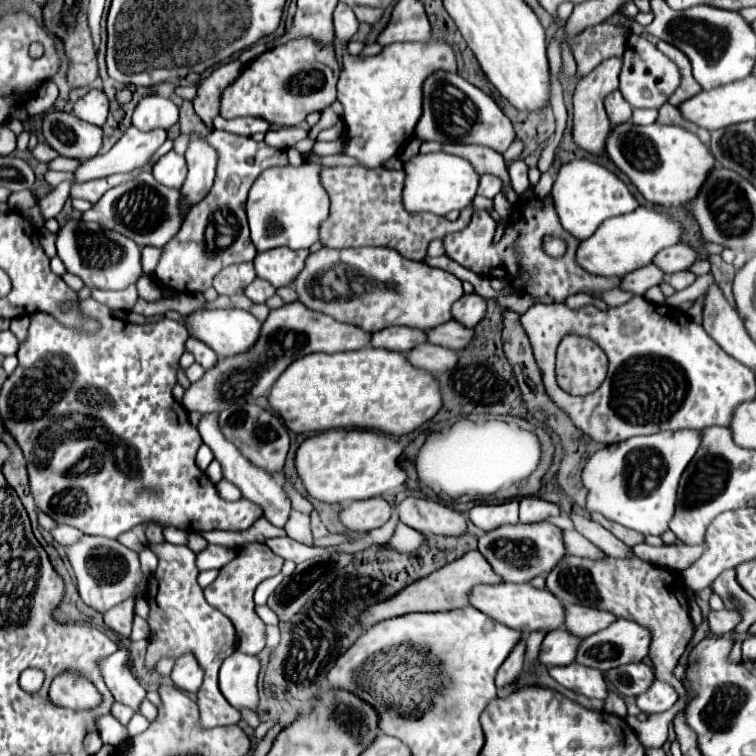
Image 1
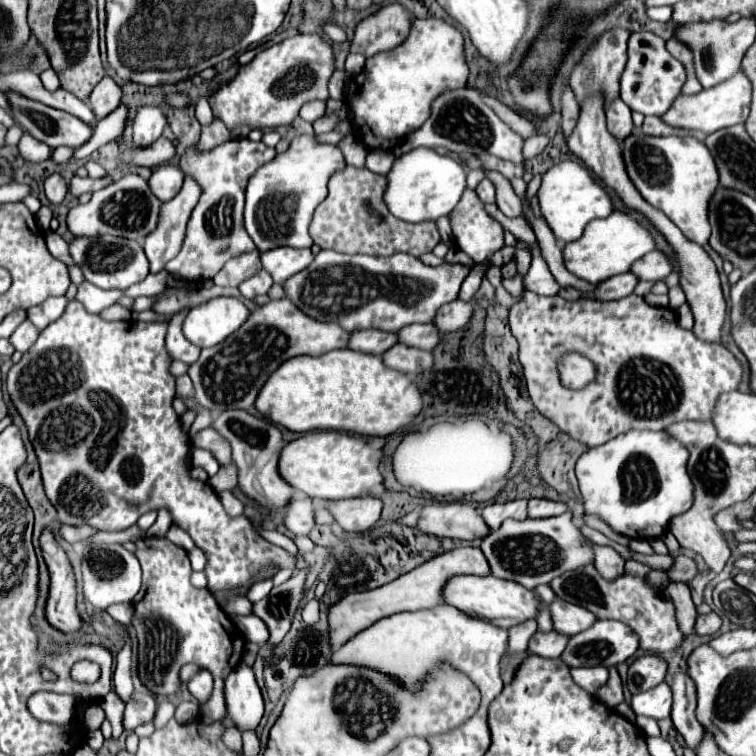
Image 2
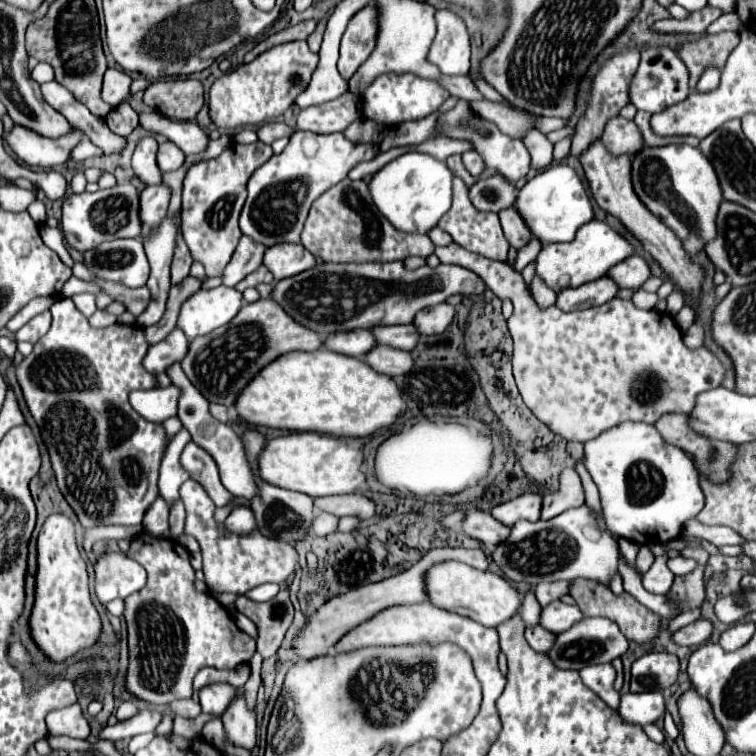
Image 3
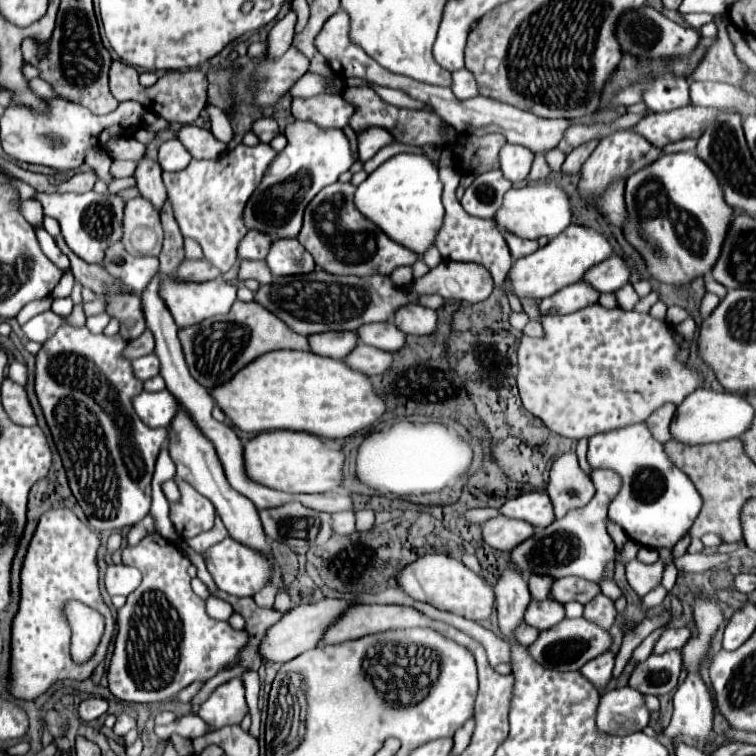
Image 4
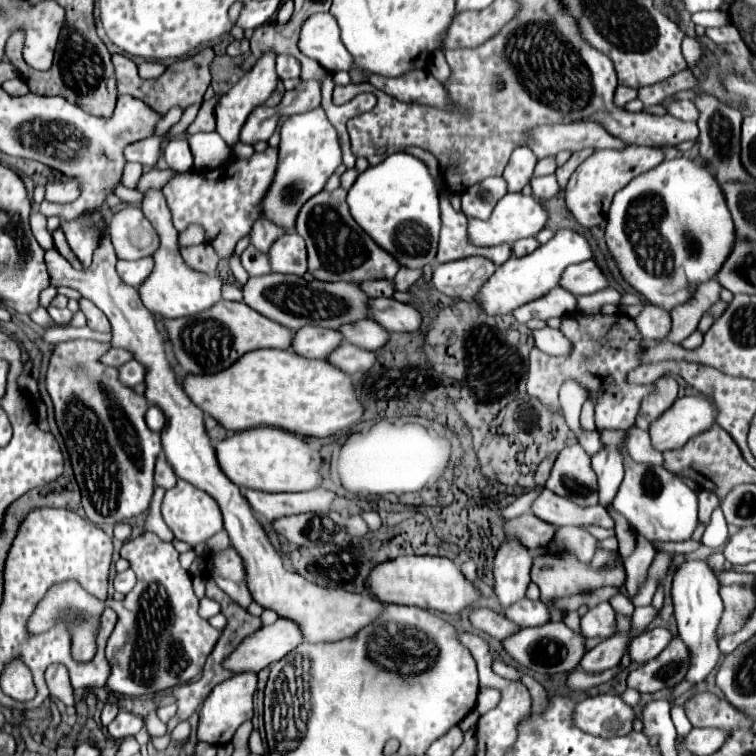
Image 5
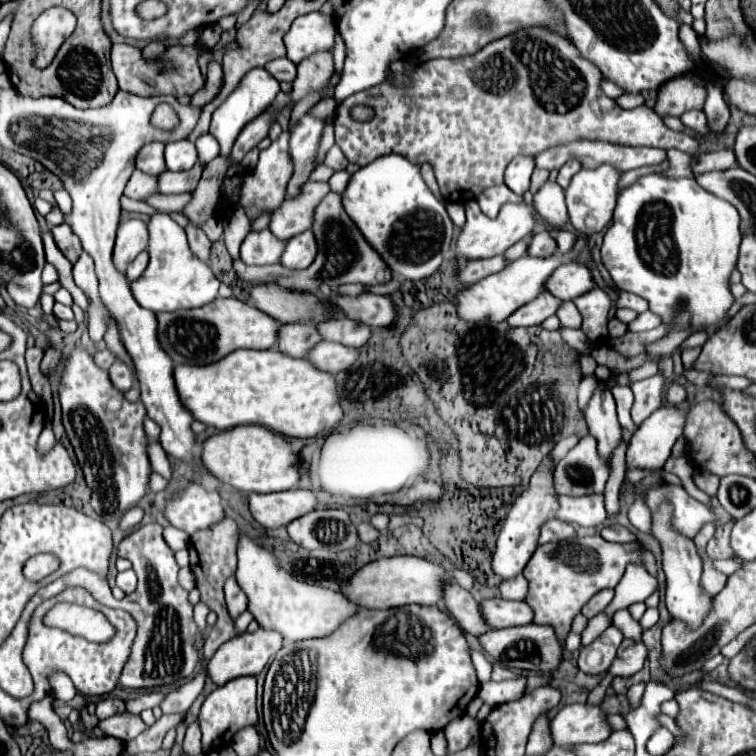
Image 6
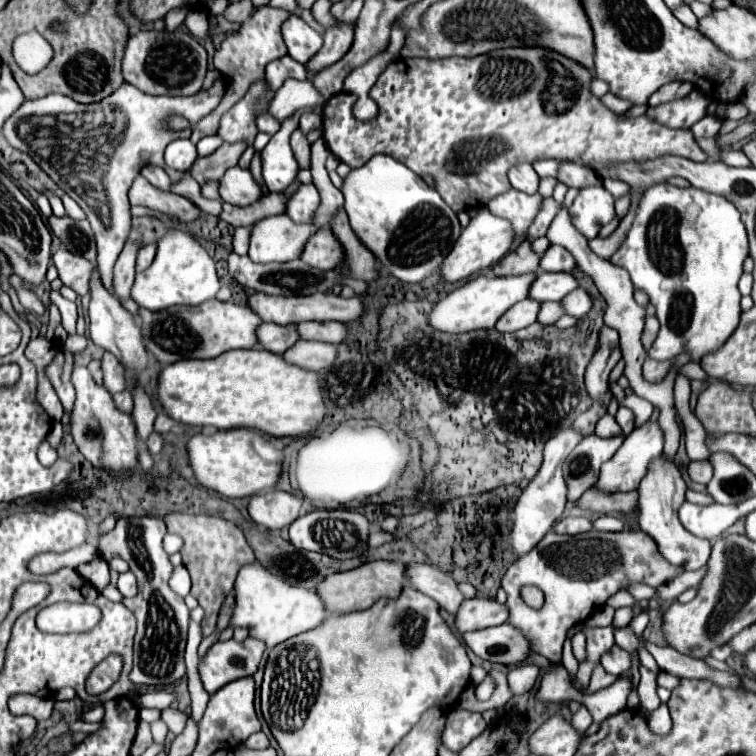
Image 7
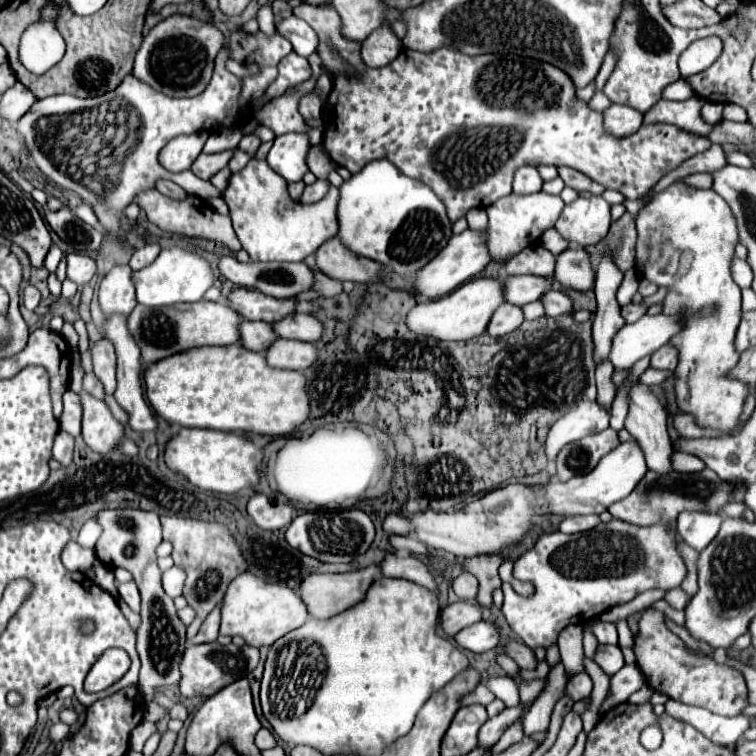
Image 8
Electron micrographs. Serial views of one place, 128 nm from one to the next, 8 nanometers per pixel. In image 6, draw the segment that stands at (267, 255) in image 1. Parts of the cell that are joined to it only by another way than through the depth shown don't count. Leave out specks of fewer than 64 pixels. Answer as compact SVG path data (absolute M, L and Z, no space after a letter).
M306 230L304 234L298 234L296 238L288 240L280 264L288 268L306 268L314 262L316 254L318 254L318 242L314 242L314 232Z

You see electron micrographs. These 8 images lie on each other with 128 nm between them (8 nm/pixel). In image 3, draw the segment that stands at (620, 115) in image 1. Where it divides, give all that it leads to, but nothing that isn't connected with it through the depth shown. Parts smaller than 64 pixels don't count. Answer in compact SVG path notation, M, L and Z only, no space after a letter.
M616 116L606 124L600 140L606 146L606 150L610 150L610 154L614 154L614 156L618 156L618 154L634 156L644 146L638 126L632 120L626 120L622 116Z

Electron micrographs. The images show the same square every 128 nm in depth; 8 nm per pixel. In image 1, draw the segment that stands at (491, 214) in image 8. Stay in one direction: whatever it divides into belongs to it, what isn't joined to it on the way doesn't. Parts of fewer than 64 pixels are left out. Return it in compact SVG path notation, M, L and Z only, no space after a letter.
M484 174L484 176L480 178L480 186L478 186L478 194L480 194L480 196L494 198L500 190L502 190L502 184L498 182L498 178L496 178L496 176Z

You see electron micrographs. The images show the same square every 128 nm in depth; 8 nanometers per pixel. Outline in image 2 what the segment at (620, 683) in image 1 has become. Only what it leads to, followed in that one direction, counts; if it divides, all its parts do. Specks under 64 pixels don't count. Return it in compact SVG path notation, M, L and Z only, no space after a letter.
M646 654L632 662L628 668L628 690L632 694L646 692L664 682L668 672L668 662L658 654Z

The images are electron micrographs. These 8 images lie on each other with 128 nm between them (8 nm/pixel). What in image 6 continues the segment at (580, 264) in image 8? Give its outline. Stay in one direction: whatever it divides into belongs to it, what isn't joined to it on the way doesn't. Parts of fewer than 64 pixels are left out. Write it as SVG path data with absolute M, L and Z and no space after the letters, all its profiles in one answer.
M544 230L544 232L538 232L532 236L530 240L530 248L528 248L528 254L530 256L538 256L538 258L544 258L544 256L550 256L550 254L556 254L558 252L558 246L556 246L556 240Z

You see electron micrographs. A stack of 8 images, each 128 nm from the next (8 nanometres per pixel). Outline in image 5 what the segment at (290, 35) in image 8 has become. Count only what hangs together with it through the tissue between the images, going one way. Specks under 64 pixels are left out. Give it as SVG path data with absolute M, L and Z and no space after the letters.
M312 14L302 24L298 50L330 72L350 70L352 64L352 56L340 40L338 22L332 14Z

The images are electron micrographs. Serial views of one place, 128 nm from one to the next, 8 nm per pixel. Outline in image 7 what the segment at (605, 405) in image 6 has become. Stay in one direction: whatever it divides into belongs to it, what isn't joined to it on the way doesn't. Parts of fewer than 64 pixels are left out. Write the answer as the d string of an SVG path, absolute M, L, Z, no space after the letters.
M602 326L598 332L596 350L592 354L592 360L586 368L586 390L594 400L610 402L612 394L608 392L608 374L622 358L620 344L618 344L618 332L614 328Z

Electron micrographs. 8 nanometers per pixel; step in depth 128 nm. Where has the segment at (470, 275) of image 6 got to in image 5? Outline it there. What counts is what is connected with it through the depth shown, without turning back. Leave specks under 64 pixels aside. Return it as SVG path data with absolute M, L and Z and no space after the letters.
M462 258L434 268L434 286L452 298L474 300L482 284L494 274L496 266L488 258Z

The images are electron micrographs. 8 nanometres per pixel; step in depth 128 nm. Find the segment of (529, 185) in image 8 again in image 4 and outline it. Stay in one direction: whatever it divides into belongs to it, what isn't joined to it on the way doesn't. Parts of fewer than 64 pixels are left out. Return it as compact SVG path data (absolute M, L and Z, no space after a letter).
M506 144L500 150L500 170L512 184L528 178L532 160L534 160L534 154L518 144Z

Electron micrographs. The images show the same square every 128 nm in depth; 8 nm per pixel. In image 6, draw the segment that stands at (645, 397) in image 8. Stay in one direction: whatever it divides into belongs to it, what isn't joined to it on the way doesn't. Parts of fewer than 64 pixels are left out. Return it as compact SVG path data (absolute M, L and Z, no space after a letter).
M662 502L652 514L652 536L658 540L662 548L662 570L666 574L666 608L672 614L672 618L684 620L688 628L696 628L698 624L702 624L706 610L712 608L712 598L706 596L700 588L702 554L698 552L692 538L678 534L678 530L670 526L670 514L672 514L670 502Z

